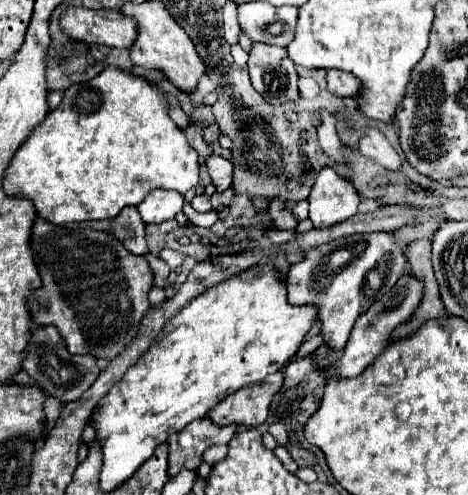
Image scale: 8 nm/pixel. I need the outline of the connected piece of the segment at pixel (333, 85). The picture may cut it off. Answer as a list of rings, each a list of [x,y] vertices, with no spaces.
[[[326,70],[326,82],[328,82],[328,90],[336,96],[356,96],[356,78],[348,72],[342,70]]]

